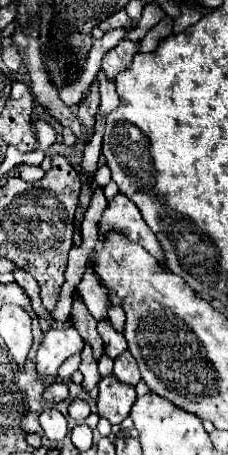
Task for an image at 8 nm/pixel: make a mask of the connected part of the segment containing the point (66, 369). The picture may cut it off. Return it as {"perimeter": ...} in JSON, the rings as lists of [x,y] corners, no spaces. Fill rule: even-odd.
{"perimeter":[[[76,354],[76,356],[68,358],[68,360],[58,368],[58,376],[60,376],[64,382],[68,382],[68,380],[70,380],[70,376],[78,370],[78,366],[80,366],[80,354]]]}

